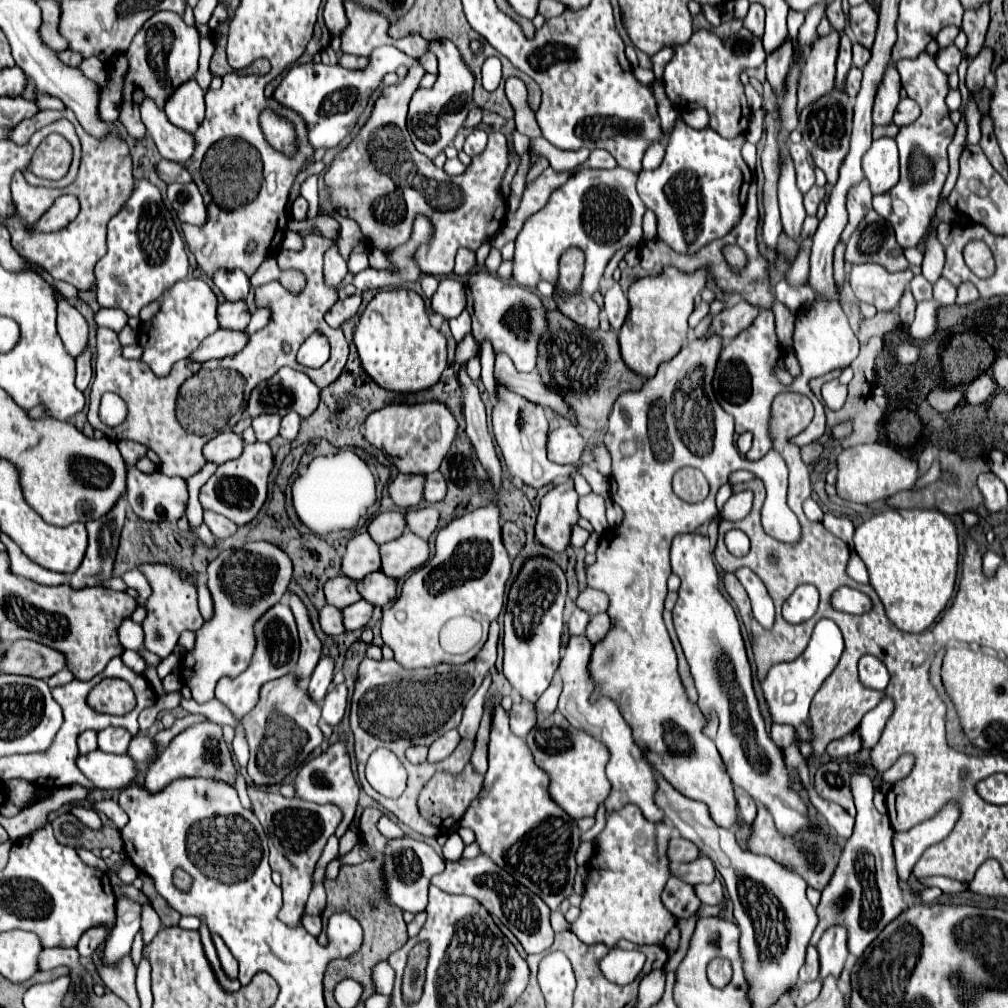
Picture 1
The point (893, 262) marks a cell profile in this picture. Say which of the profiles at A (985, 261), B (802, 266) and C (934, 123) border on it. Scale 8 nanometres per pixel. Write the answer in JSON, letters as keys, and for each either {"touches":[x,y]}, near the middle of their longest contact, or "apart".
{"A":"apart","B":"apart","C":{"touches":[891,226]}}

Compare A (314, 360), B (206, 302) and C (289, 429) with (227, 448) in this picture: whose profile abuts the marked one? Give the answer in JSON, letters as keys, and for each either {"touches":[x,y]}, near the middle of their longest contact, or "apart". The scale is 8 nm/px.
{"A":"apart","B":"apart","C":"apart"}

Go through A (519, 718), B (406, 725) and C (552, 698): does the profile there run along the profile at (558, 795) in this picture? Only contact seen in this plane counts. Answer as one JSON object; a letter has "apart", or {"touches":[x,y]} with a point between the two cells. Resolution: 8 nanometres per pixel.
{"A":{"touches":[531,727]},"B":"apart","C":{"touches":[547,713]}}

